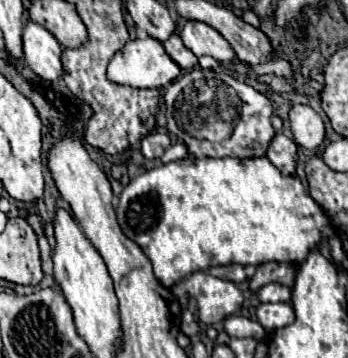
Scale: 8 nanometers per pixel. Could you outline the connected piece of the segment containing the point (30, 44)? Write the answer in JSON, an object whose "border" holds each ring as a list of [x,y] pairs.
{"border":[[[26,22],[22,32],[24,62],[44,80],[58,80],[62,76],[62,46],[40,24]]]}

